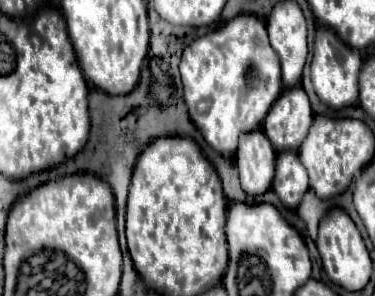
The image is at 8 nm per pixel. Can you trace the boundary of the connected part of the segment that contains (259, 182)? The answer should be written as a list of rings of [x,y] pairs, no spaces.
[[[254,130],[240,136],[240,146],[236,152],[236,166],[240,172],[242,190],[248,196],[258,196],[270,190],[274,178],[276,152],[264,132]]]

